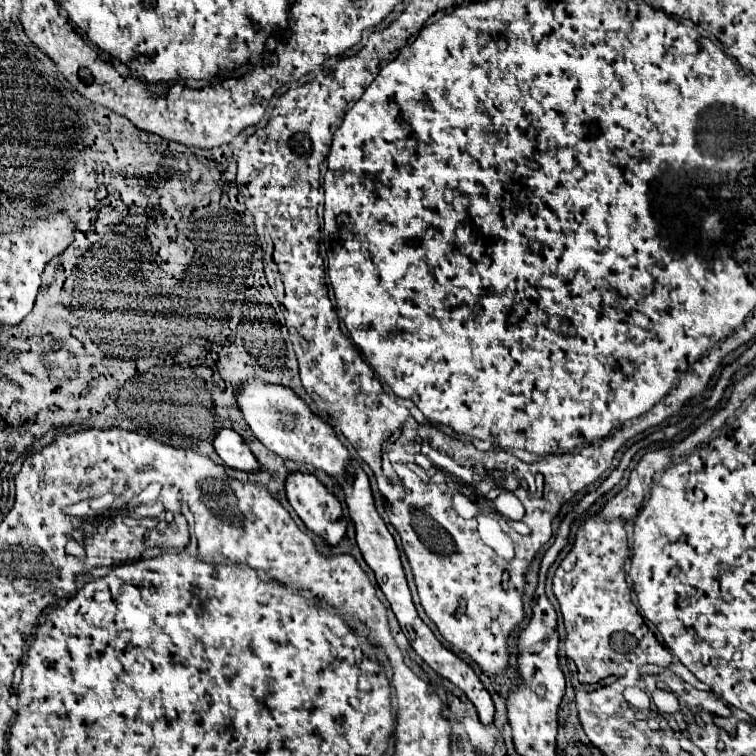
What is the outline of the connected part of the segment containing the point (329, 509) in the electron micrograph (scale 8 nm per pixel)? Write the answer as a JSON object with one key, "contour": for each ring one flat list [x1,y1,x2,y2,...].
{"contour":[[290,473,286,479,286,497,292,509,298,513,298,517,304,521,304,525,312,533,320,535,326,541,326,545,336,547,346,537,346,519,344,519,340,501,332,493,328,493,328,489,314,475]]}

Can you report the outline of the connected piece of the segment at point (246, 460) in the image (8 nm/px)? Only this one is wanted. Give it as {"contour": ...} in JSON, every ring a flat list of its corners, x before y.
{"contour":[[222,429,216,439,214,439,214,449,220,455,220,459,238,471,246,471,246,473,256,473,260,471,260,463,258,459,252,455,252,451,248,449,248,445,244,443,244,439,232,431,232,429]]}

